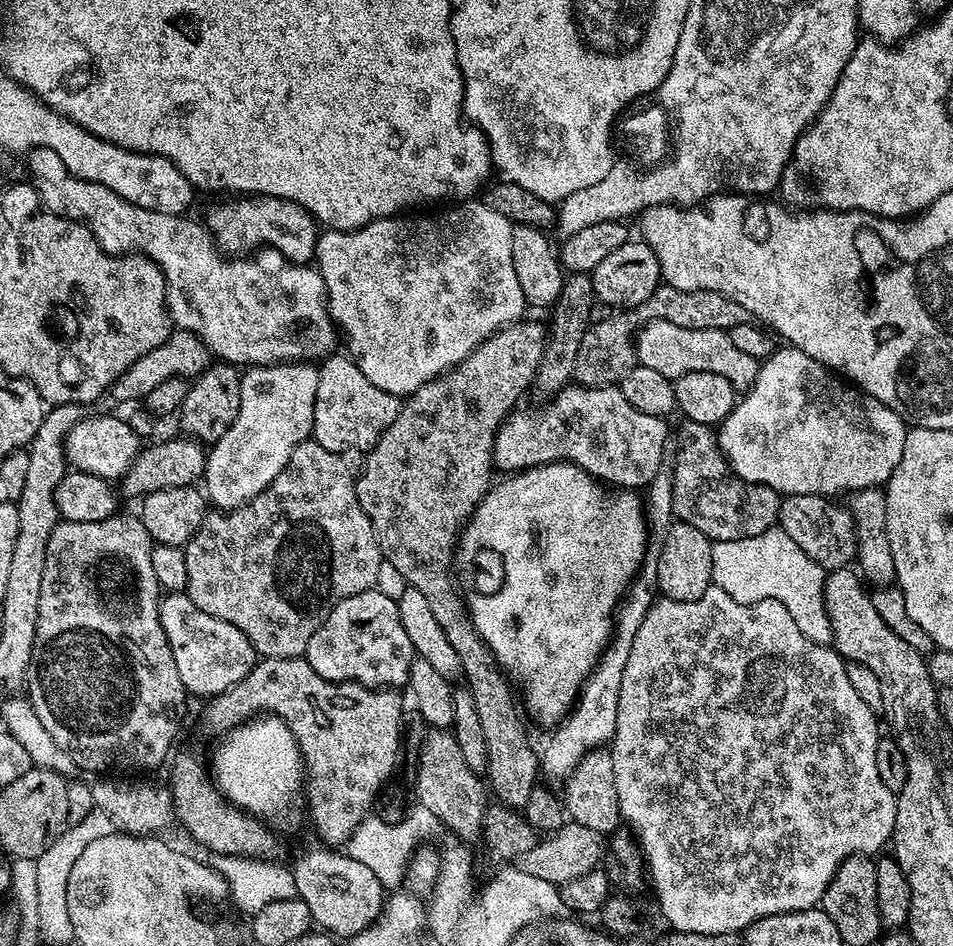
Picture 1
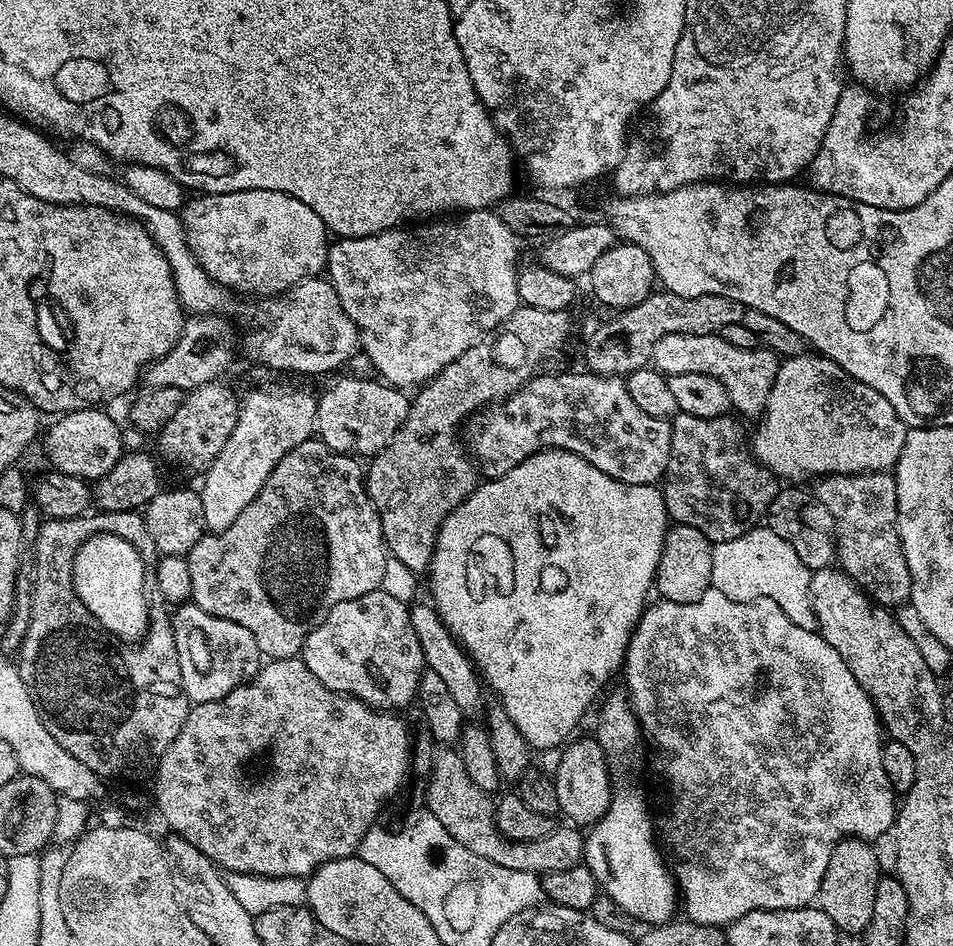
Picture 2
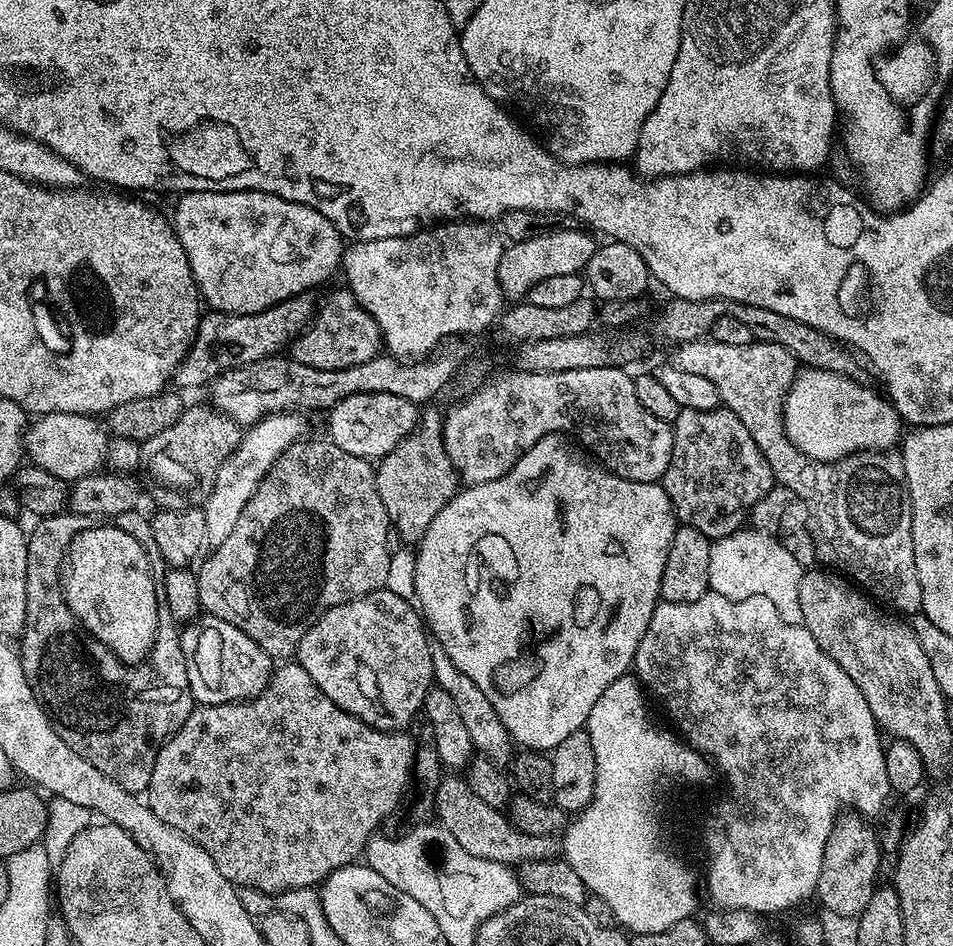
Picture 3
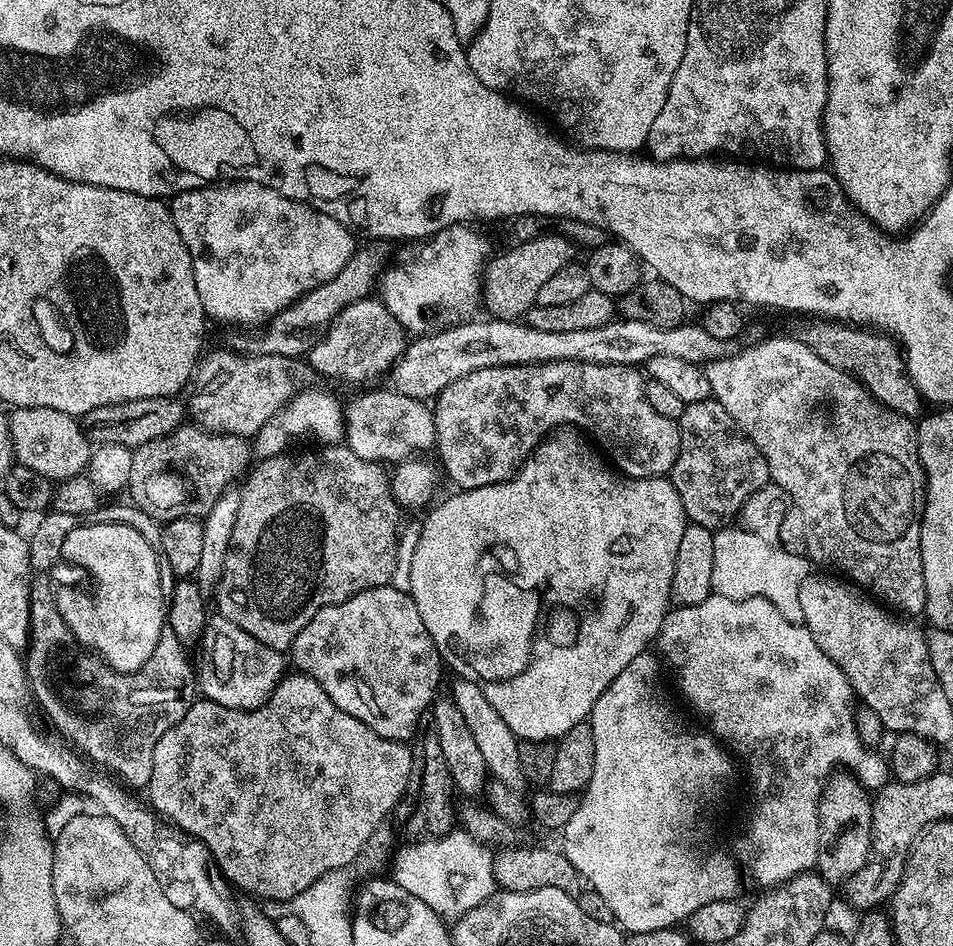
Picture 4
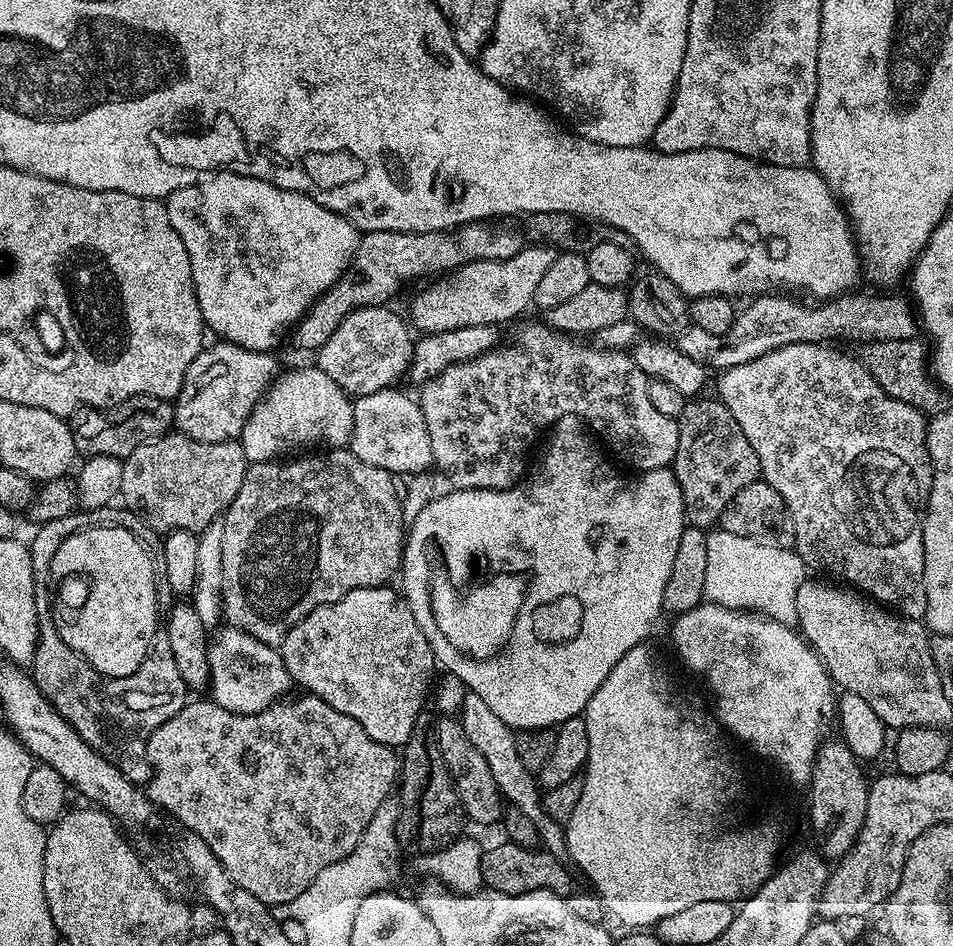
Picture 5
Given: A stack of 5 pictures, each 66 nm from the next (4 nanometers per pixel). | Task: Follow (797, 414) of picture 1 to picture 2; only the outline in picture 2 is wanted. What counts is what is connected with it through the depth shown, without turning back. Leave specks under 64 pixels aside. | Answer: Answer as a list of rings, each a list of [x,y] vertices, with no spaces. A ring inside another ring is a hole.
[[[819,354],[790,356],[781,363],[758,423],[756,433],[750,436],[750,451],[765,468],[784,482],[804,482],[800,480],[807,476],[852,476],[855,472],[895,469],[909,429],[902,418],[898,418],[894,406],[890,406],[878,390],[858,382],[846,374],[842,366]]]

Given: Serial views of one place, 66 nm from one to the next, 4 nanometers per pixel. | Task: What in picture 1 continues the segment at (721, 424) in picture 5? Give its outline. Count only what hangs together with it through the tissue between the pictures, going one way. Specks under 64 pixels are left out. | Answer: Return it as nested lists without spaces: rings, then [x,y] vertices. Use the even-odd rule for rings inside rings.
[[[683,421],[682,428],[679,430],[677,436],[674,436],[674,448],[676,444],[676,465],[670,468],[672,473],[672,489],[674,490],[674,510],[673,517],[679,523],[689,524],[694,526],[694,530],[702,530],[702,534],[706,534],[709,540],[715,542],[718,540],[737,540],[738,538],[754,538],[754,534],[762,534],[766,530],[777,527],[780,519],[780,501],[782,499],[780,493],[770,490],[770,486],[762,486],[761,484],[747,484],[742,478],[738,478],[732,473],[731,466],[728,465],[728,460],[720,452],[720,441],[718,439],[715,429],[709,424],[694,423],[692,421]]]

